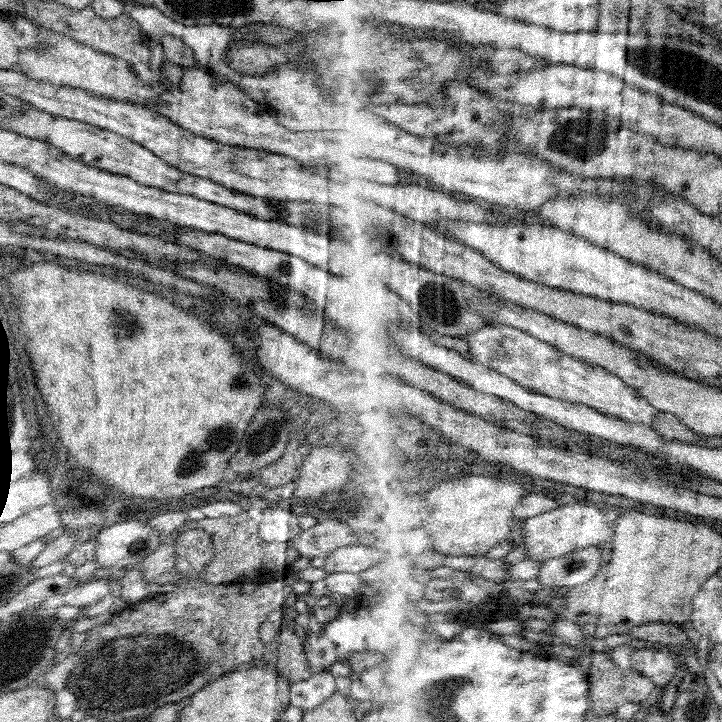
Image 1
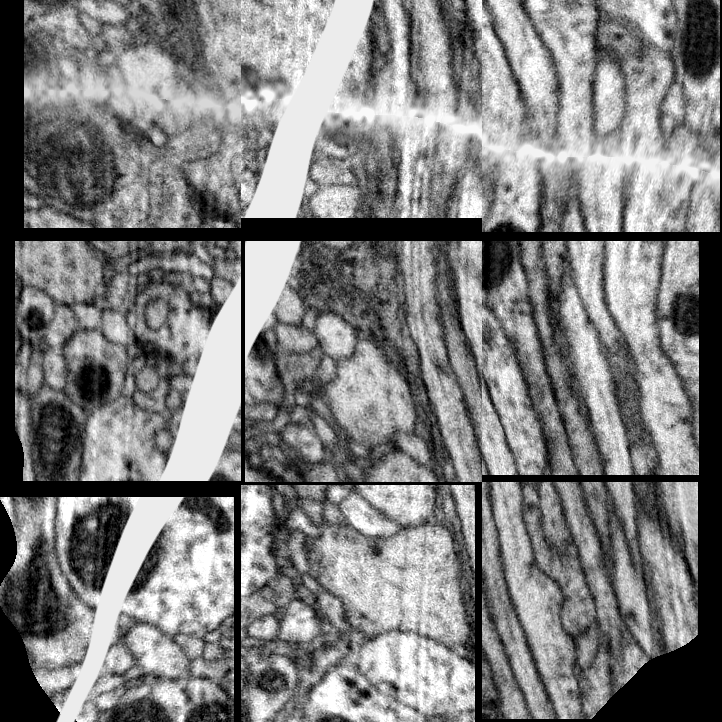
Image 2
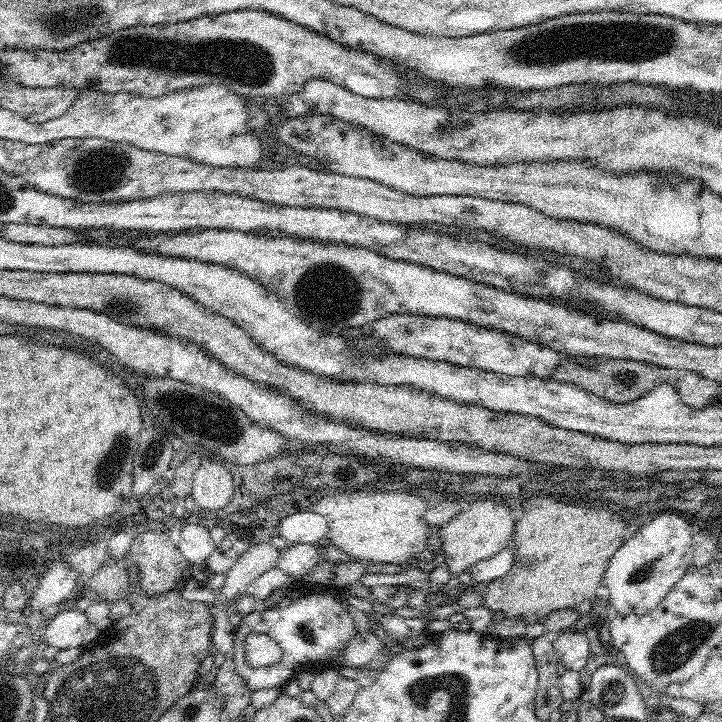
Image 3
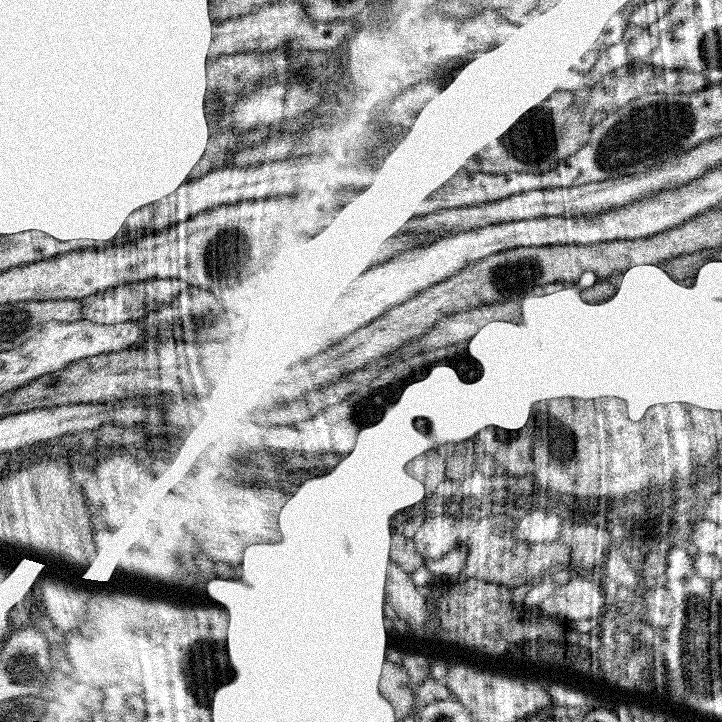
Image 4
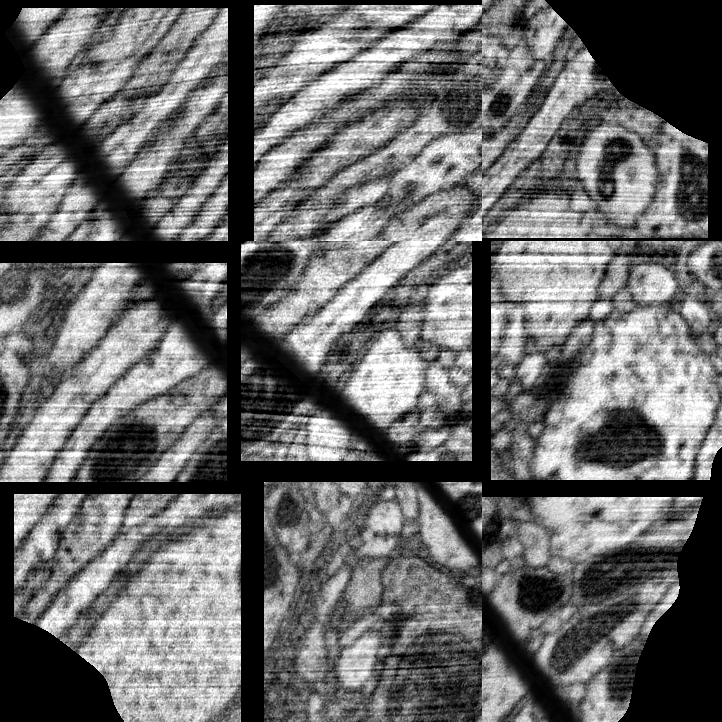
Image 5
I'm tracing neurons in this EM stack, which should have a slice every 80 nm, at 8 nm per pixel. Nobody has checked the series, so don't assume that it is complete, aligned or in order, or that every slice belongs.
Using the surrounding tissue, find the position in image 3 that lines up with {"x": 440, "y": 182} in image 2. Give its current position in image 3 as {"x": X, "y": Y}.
{"x": 234, "y": 354}

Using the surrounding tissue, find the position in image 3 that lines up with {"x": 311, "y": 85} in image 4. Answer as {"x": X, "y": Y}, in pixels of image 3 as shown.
{"x": 286, "y": 146}

